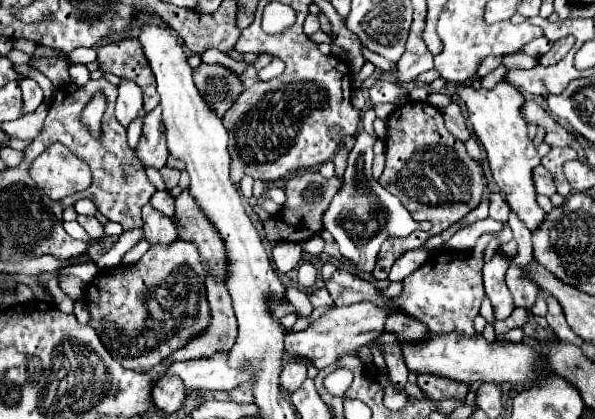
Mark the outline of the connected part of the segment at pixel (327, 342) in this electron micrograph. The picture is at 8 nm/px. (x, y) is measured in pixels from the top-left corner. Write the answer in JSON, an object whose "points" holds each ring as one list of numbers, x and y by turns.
{"points":[[359,302,351,306,331,308,327,314,317,318,309,324,309,328,301,332,285,332,285,352,295,358,309,360,317,370,323,370,325,366,337,362,343,354,357,354,361,346,369,344,373,338,377,338,383,330,387,310,371,304,371,302]]}

